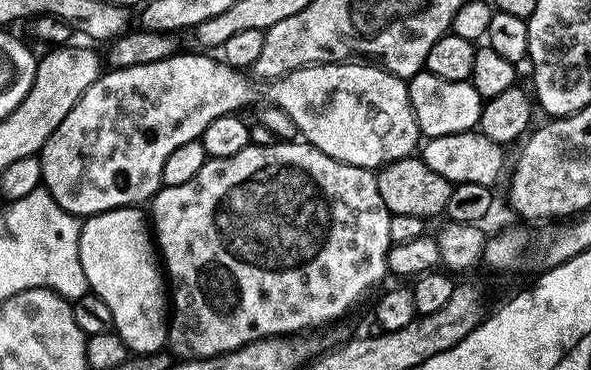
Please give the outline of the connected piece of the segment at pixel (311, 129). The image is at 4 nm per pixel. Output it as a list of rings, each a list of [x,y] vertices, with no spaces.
[[[359,60],[325,62],[294,70],[272,86],[275,87],[271,90],[270,101],[291,117],[296,131],[311,145],[325,152],[325,156],[338,162],[375,170],[389,162],[412,157],[420,145],[419,125],[409,100],[407,82],[378,64],[364,64]]]

